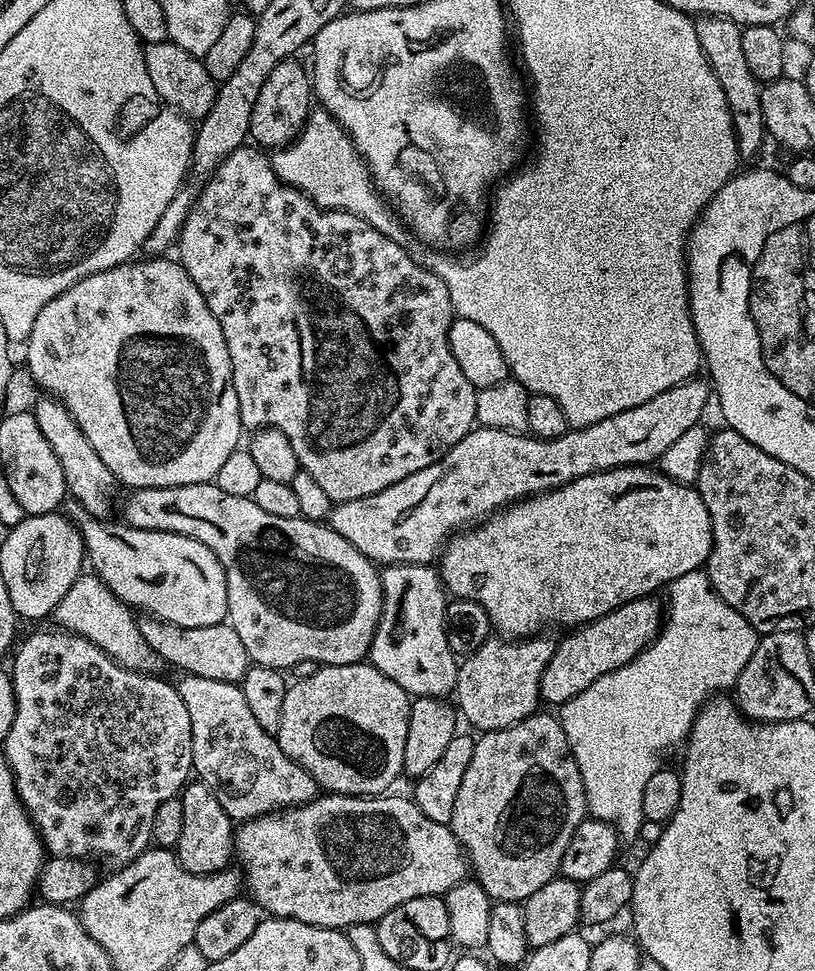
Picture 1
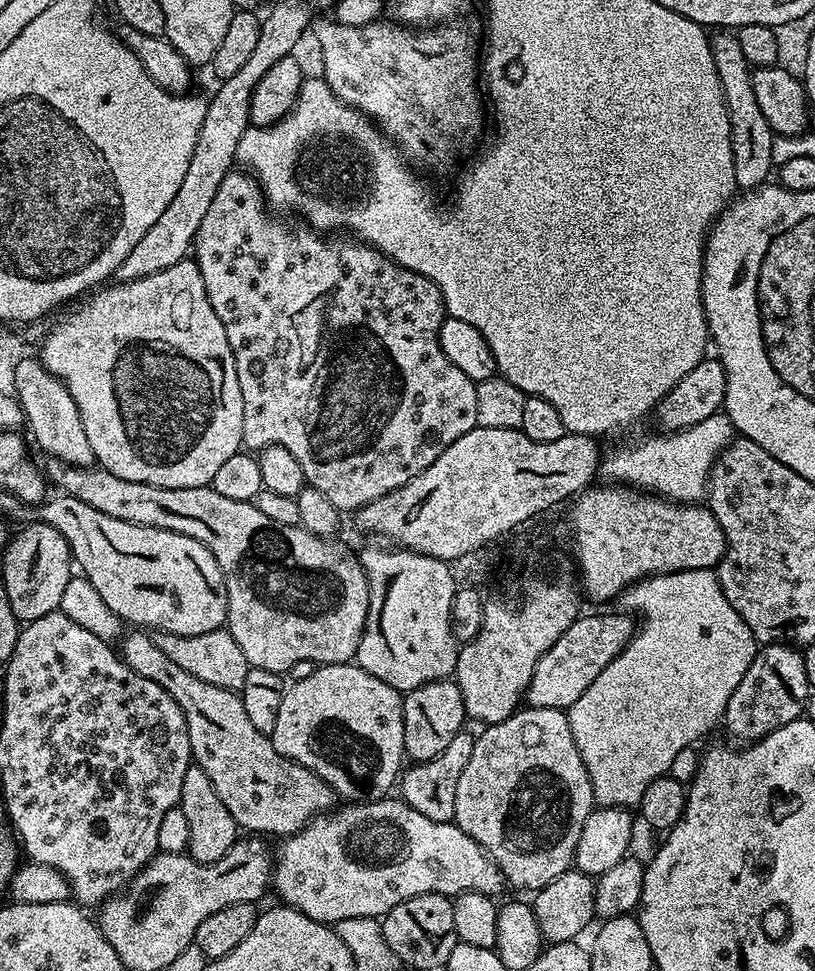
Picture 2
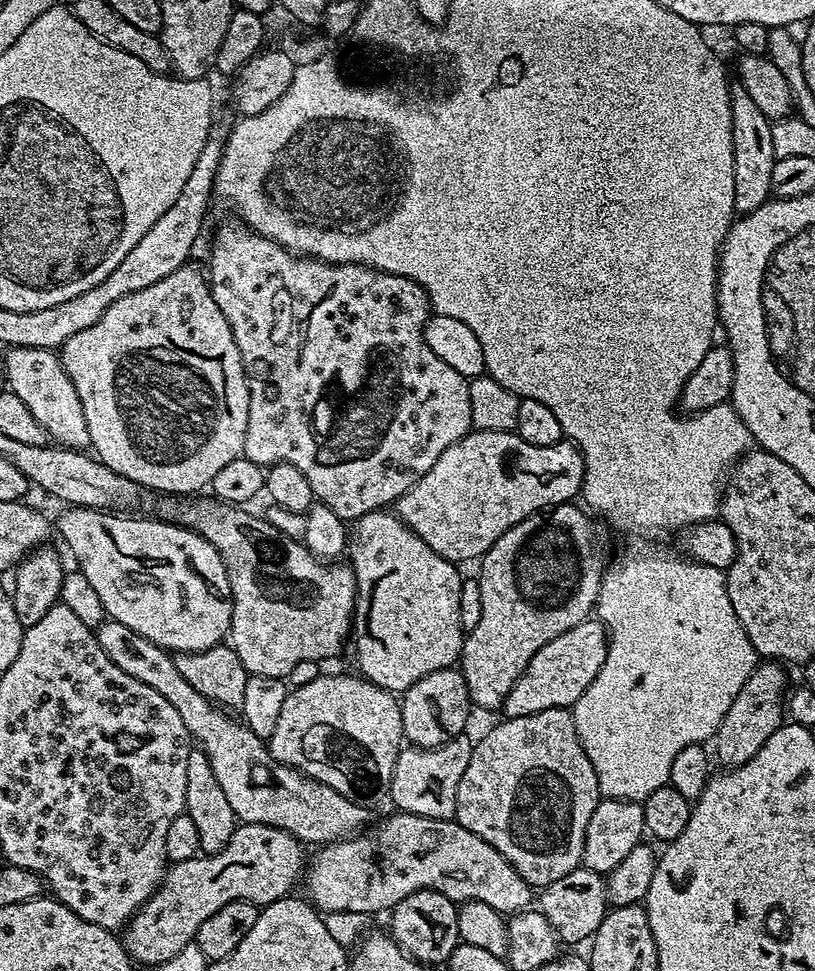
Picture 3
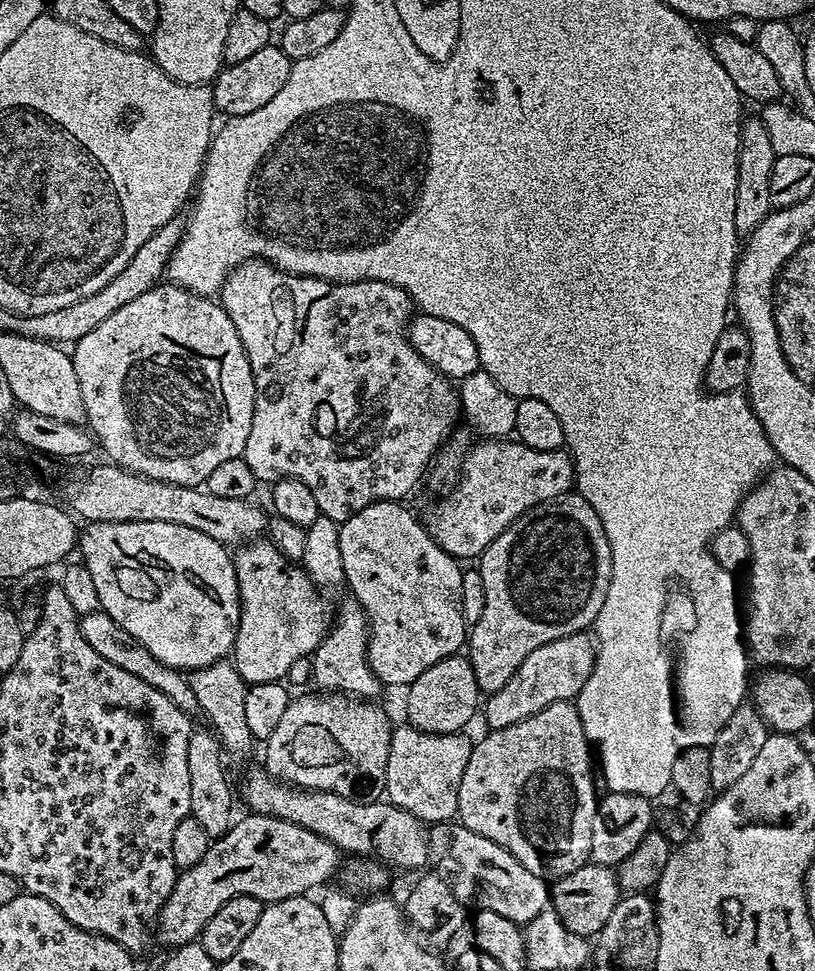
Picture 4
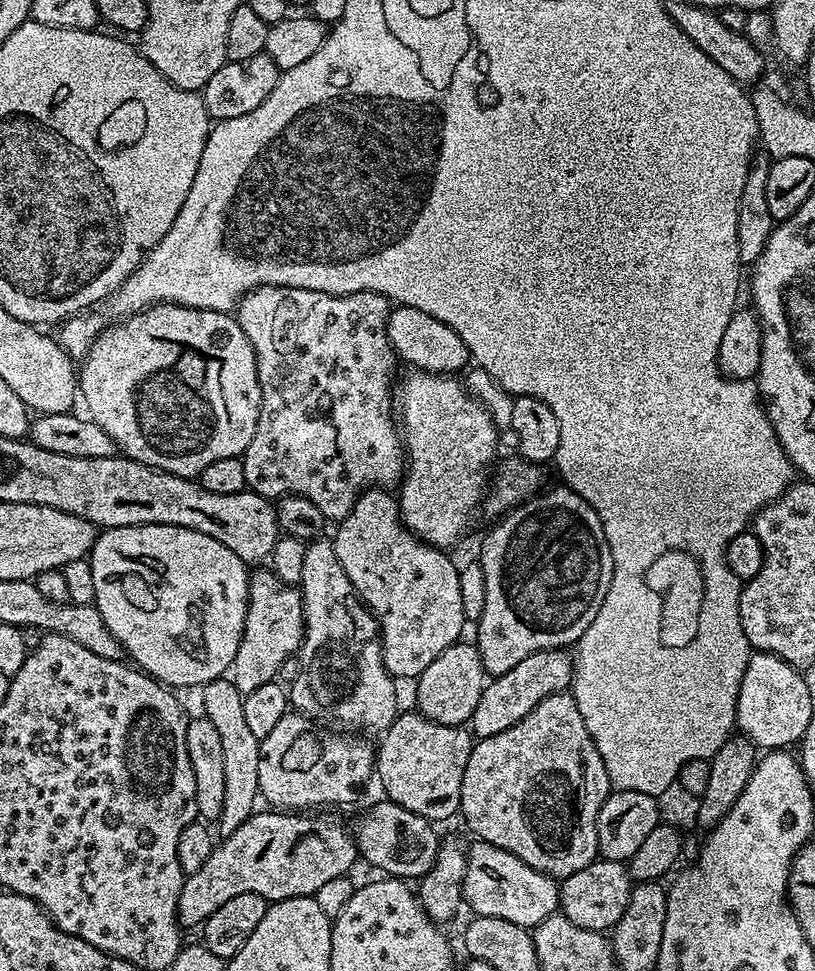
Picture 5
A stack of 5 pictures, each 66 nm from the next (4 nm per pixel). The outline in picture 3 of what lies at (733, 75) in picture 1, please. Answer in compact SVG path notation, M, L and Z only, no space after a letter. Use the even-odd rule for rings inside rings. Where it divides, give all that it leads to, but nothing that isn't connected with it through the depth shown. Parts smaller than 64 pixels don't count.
M738 82L729 87L730 94L730 130L734 146L734 206L737 213L743 214L758 210L770 199L770 173L774 170L776 156L771 133L773 121L758 110L754 98Z

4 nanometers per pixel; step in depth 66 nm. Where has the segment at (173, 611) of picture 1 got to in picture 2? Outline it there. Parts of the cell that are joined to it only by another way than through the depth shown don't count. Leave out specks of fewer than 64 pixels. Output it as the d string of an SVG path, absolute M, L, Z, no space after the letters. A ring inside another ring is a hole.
M56 494L53 500L45 499L40 510L39 519L65 536L75 567L85 580L92 583L94 590L102 594L102 602L106 602L106 606L110 606L110 610L114 610L121 621L128 623L129 620L132 623L129 625L139 626L144 630L169 632L179 636L197 636L225 627L228 618L226 582L221 577L216 559L202 542L165 528L138 526L110 518L110 514L102 514L94 506L63 494Z

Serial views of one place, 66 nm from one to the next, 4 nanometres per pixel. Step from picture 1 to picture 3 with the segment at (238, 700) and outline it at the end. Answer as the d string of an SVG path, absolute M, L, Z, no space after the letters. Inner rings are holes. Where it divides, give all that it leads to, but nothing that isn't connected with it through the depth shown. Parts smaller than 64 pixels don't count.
M105 618L94 631L98 646L102 646L106 658L110 658L118 670L126 670L126 674L138 678L138 682L146 682L146 686L158 690L158 694L178 710L189 737L195 743L197 740L199 751L210 758L214 778L218 778L218 786L222 786L222 794L226 794L226 802L230 802L230 810L234 810L240 824L274 826L286 830L305 845L322 846L353 835L369 823L369 809L365 805L350 802L350 798L342 798L338 790L330 790L330 786L275 760L271 747L258 738L254 730L194 690L194 686L178 674L173 653L167 648L159 648L150 638L142 638L138 630L130 630L130 626L122 626L122 622L111 618Z

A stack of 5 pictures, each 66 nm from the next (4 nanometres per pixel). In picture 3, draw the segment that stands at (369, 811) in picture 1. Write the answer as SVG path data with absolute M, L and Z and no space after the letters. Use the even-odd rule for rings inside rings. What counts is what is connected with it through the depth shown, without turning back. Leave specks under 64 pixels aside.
M399 810L393 813L393 816L378 821L376 825L373 823L342 840L333 840L315 849L316 857L313 860L311 857L306 880L308 876L308 888L312 891L311 903L321 913L338 910L387 913L398 902L402 902L402 898L423 888L435 888L437 892L446 894L446 898L457 902L486 902L486 906L494 906L494 910L505 914L521 912L533 903L534 889L526 882L526 878L522 878L522 874L518 874L518 870L514 870L514 866L510 866L510 862L506 862L506 858L502 858L502 854L498 854L490 842L482 842L478 834L470 834L470 830L456 823L455 819L431 820Z

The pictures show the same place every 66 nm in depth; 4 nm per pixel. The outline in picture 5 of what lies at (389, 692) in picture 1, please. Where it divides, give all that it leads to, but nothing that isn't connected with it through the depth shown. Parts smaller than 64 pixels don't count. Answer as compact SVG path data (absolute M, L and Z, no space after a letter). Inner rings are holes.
M292 710L287 716L282 718L282 722L278 722L278 726L274 726L274 730L270 730L270 734L266 734L266 738L260 742L260 757L258 758L258 786L260 787L260 796L265 805L271 806L276 810L316 810L319 804L352 804L356 800L356 795L360 792L360 787L367 782L368 779L373 779L376 770L376 753L373 745L368 745L364 739L356 734L341 734L336 732L319 732L319 727L314 726L313 721L307 716Z

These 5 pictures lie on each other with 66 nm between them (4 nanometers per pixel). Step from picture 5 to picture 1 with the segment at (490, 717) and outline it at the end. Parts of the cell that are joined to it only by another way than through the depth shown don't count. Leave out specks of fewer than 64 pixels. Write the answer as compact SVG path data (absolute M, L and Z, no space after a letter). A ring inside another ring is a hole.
M652 596L626 602L602 618L579 625L557 643L550 662L544 668L540 683L540 699L545 705L559 706L582 694L586 686L598 682L606 674L626 666L656 639L662 627L662 604Z

